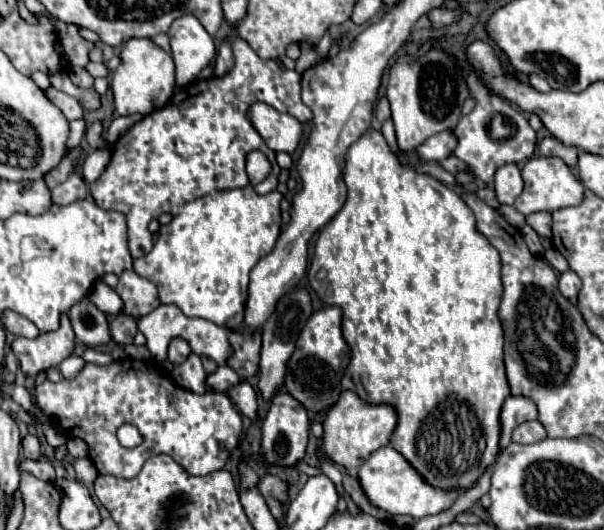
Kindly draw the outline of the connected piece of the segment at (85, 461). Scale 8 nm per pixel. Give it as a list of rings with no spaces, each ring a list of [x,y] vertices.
[[[89,457],[79,458],[74,460],[73,467],[76,472],[76,477],[84,483],[92,483],[98,476],[95,465]]]

